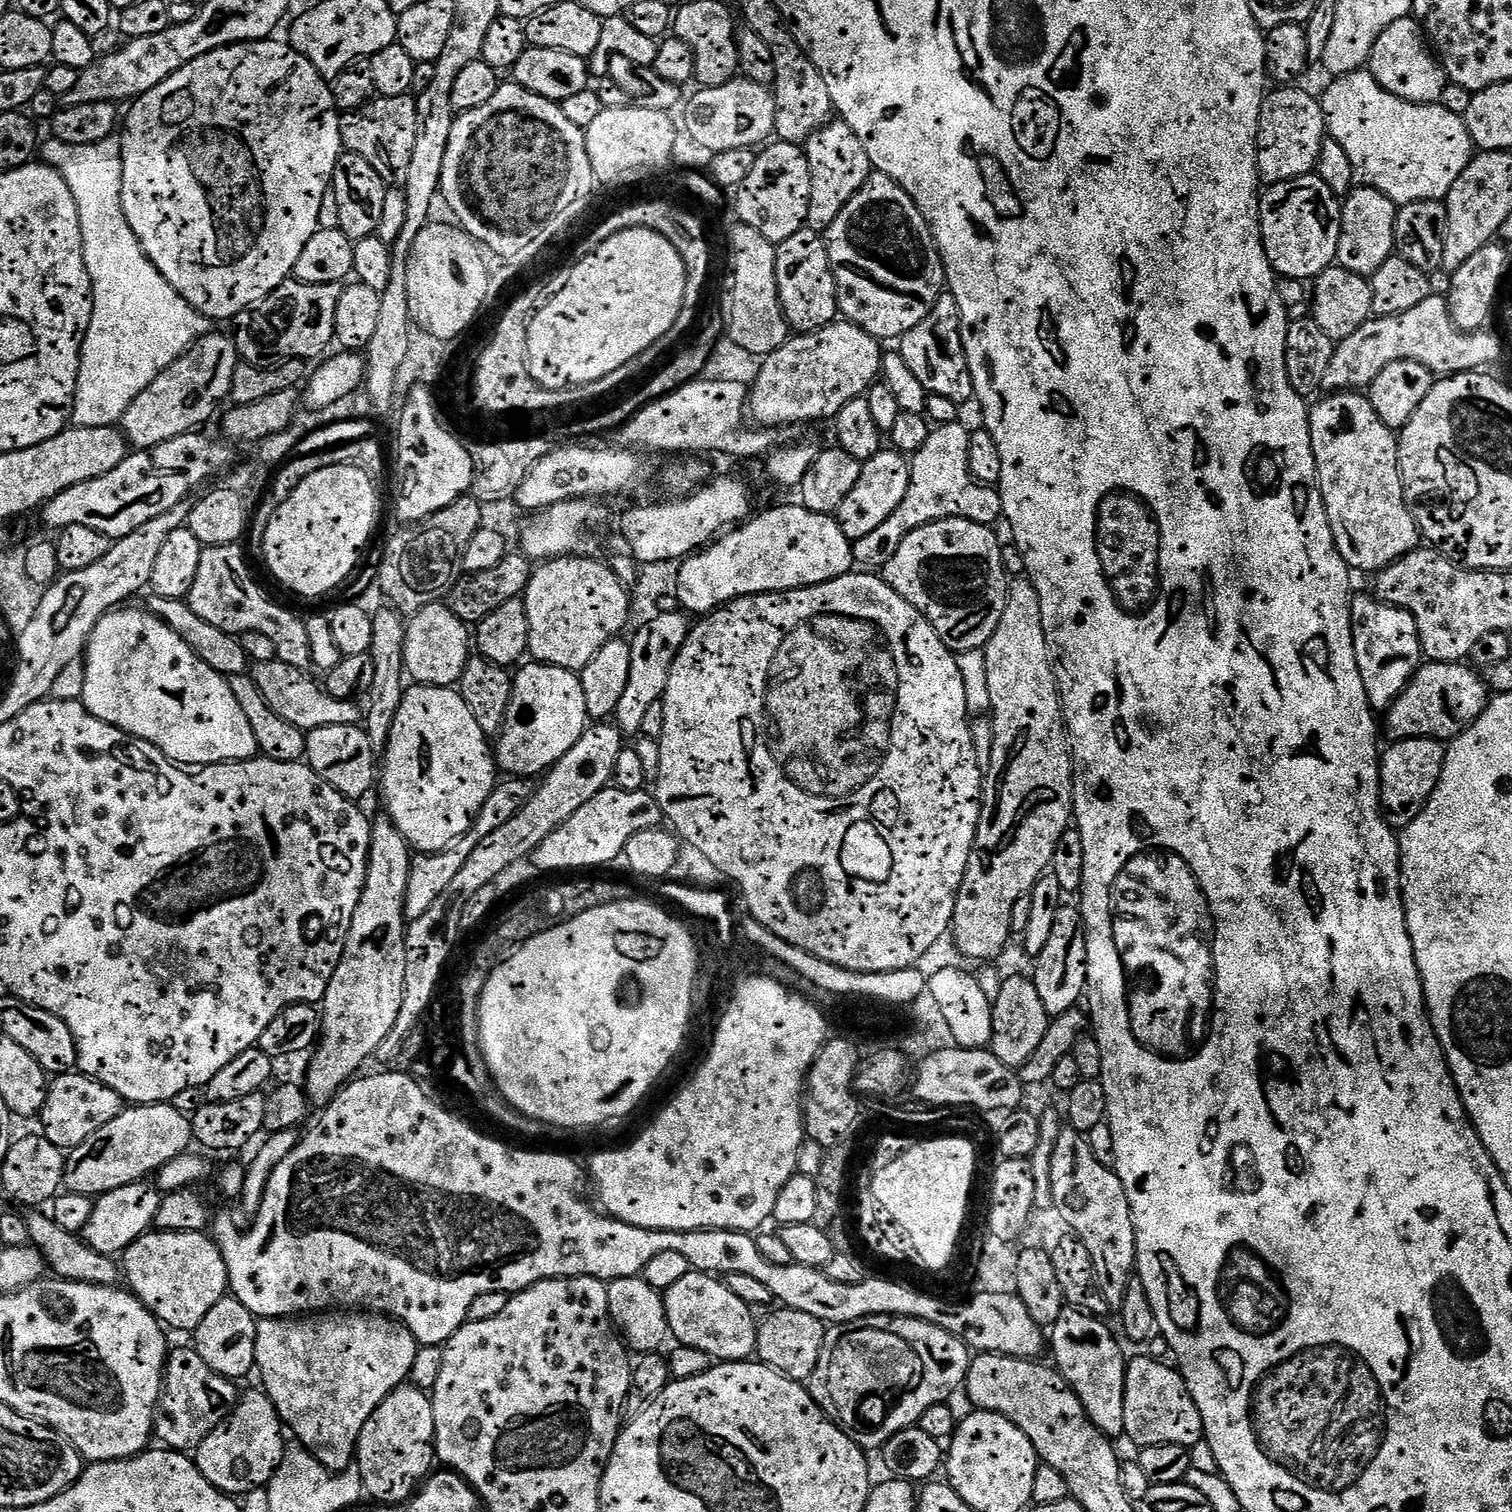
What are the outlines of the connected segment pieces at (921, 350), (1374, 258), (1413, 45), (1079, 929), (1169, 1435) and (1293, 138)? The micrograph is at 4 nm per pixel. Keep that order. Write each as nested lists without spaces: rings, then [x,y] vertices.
[[[941,292],[930,314],[899,341],[898,351],[928,394],[952,404],[964,404],[973,399],[972,375],[960,333],[960,311],[952,292]]]
[[[1367,186],[1353,187],[1343,197],[1340,210],[1340,237],[1336,264],[1358,276],[1370,278],[1394,254],[1394,218],[1397,205],[1378,190]]]
[[[1411,15],[1398,18],[1398,22],[1390,22],[1390,26],[1382,30],[1378,42],[1374,42],[1374,50],[1367,67],[1372,77],[1387,92],[1408,100],[1411,104],[1437,103],[1446,83],[1443,67],[1439,59],[1430,51],[1420,21]]]
[[[1062,906],[1058,910],[1050,938],[1046,941],[1046,946],[1042,946],[1039,956],[1035,957],[1034,964],[1038,998],[1042,998],[1042,1006],[1048,1011],[1049,1017],[1066,1014],[1081,1003],[1080,995],[1085,995],[1088,986],[1088,933],[1079,907]]]
[[[1148,1356],[1127,1361],[1124,1374],[1124,1436],[1140,1448],[1181,1444],[1189,1450],[1204,1439],[1204,1423],[1198,1406],[1188,1392],[1184,1377],[1175,1367],[1167,1368]]]
[[[1280,86],[1272,91],[1265,95],[1262,102],[1260,129],[1256,139],[1256,165],[1261,181],[1268,186],[1315,173],[1318,154],[1322,150],[1328,130],[1324,121],[1324,111],[1315,95],[1312,97],[1310,93],[1303,92],[1300,86]]]

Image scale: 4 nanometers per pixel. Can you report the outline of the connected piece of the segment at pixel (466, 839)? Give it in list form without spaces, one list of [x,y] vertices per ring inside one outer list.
[[[504,782],[497,783],[471,830],[465,836],[461,836],[454,846],[435,854],[413,855],[409,870],[409,882],[406,886],[406,898],[404,899],[405,921],[411,922],[422,918],[427,910],[435,905],[435,899],[450,886],[450,882],[454,882],[454,874],[458,874],[458,870],[462,870],[462,866],[466,866],[466,858],[470,858],[470,854],[474,854],[474,846],[481,844],[490,833],[498,830],[500,826],[511,819],[515,813],[520,811],[521,805],[520,800],[512,800],[510,785],[504,784]]]

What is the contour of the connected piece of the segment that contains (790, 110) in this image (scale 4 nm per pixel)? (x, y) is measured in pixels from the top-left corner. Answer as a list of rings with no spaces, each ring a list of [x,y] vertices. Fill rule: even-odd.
[[[775,3],[770,6],[738,6],[739,13],[744,17],[744,24],[752,28],[774,57],[774,95],[776,98],[776,127],[774,136],[777,141],[797,146],[807,145],[815,132],[833,119],[834,109],[830,90],[826,90],[826,78],[810,62],[810,58],[796,41],[787,20],[781,16]]]

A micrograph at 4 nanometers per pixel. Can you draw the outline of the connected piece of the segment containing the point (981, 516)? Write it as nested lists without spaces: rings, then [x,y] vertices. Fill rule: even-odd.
[[[941,423],[941,428],[933,427],[928,433],[926,442],[922,445],[922,450],[918,450],[916,455],[910,460],[910,486],[906,486],[906,498],[902,498],[902,503],[899,504],[898,510],[894,510],[894,514],[890,514],[890,518],[886,518],[886,522],[882,522],[882,526],[878,526],[878,530],[873,530],[871,534],[866,534],[866,538],[858,538],[852,541],[852,559],[861,569],[864,570],[883,570],[886,562],[890,562],[890,558],[894,558],[894,554],[898,550],[898,546],[902,546],[902,542],[906,538],[906,534],[910,534],[914,530],[918,530],[927,524],[935,524],[937,520],[951,520],[959,518],[961,520],[973,520],[975,524],[986,524],[989,526],[995,525],[995,520],[998,521],[1002,516],[1002,509],[1000,507],[1000,493],[995,487],[981,486],[977,481],[973,480],[971,472],[968,469],[968,451],[970,450],[970,432],[969,429],[964,429],[960,424],[944,424]]]

